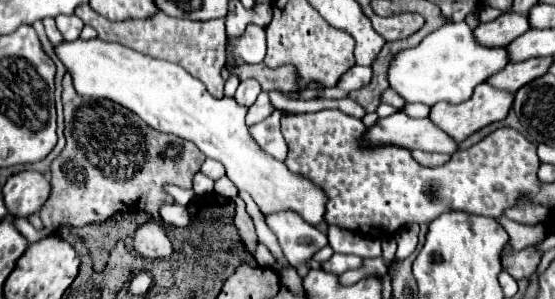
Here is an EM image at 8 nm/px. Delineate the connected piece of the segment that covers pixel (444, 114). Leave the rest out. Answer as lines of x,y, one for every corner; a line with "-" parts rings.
479,84
475,90
473,90
473,96
461,104
435,104
431,108
431,114
429,118
433,120
433,124
437,124
443,132
449,132
449,136
453,136
453,140
465,140
467,136
471,136
473,132
477,132
479,128
491,124
491,122
497,122
497,120
503,120
507,116
507,110
511,108
513,104
513,94
509,92
503,92
503,90
497,90
489,84

